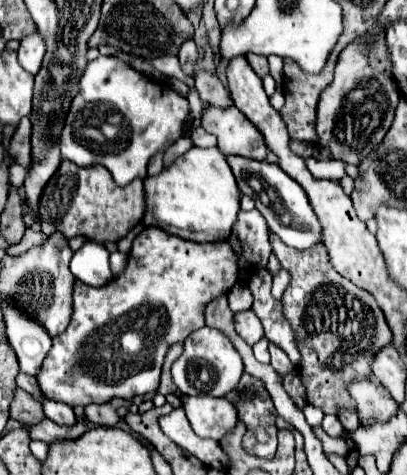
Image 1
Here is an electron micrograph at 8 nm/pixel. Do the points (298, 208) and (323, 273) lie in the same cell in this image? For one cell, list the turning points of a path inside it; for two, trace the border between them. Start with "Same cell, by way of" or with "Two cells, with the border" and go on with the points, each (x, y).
Two cells, with the border (285, 244), (287, 246), (293, 247), (294, 249), (299, 250), (312, 249), (312, 247), (322, 244)

